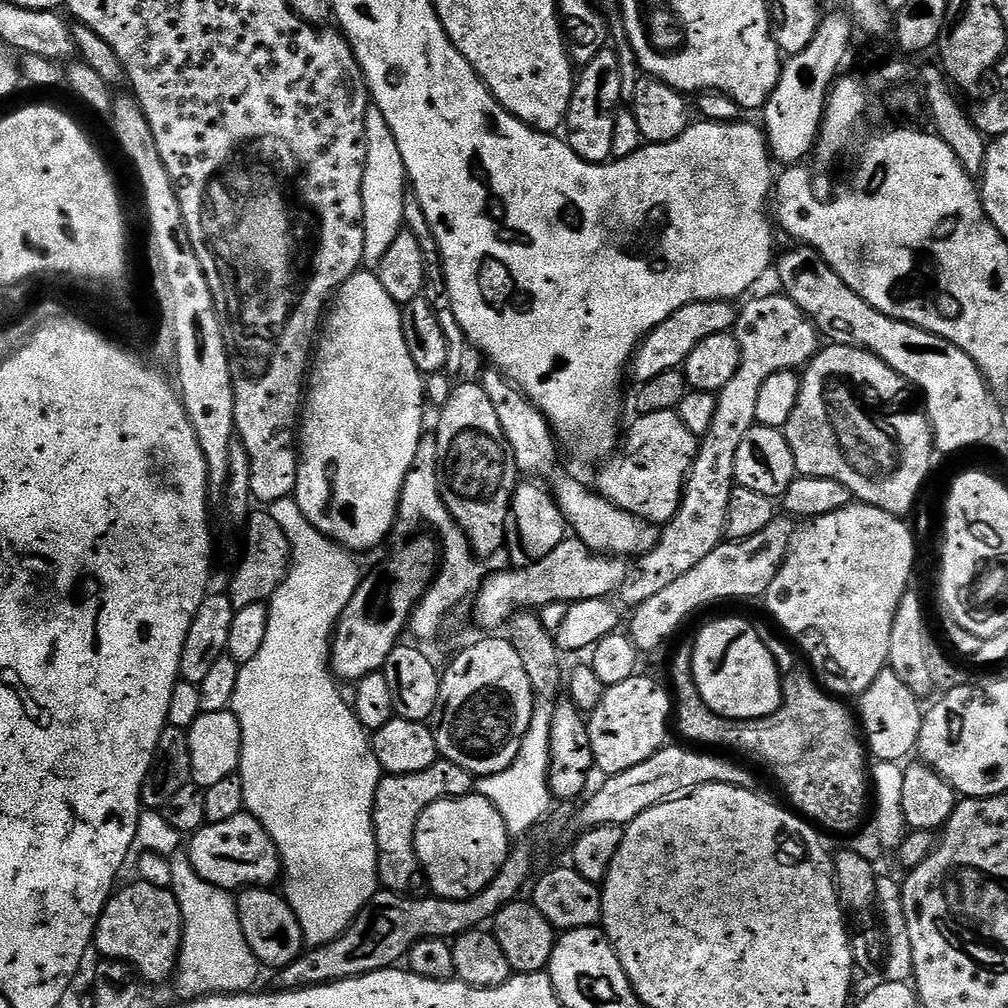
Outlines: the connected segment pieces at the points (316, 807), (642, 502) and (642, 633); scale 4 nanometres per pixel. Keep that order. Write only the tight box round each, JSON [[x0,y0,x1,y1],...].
[[230,498,382,946],[595,411,698,526],[630,519,794,654]]

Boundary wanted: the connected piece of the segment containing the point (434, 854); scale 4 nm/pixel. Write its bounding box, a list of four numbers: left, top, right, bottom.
[416,794,510,900]

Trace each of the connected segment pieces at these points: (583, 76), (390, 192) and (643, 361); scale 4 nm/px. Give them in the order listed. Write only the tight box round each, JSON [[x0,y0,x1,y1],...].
[[562,51,624,164],[362,107,408,270],[630,300,738,381]]

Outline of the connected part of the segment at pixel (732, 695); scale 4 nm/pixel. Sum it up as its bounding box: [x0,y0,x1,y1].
[692,620,782,720]

